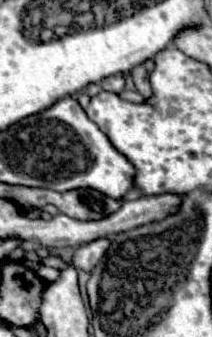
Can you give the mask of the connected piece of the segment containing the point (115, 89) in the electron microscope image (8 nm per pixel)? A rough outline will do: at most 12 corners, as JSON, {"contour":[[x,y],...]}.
{"contour":[[112,75],[100,81],[104,91],[120,93],[124,77]]}

